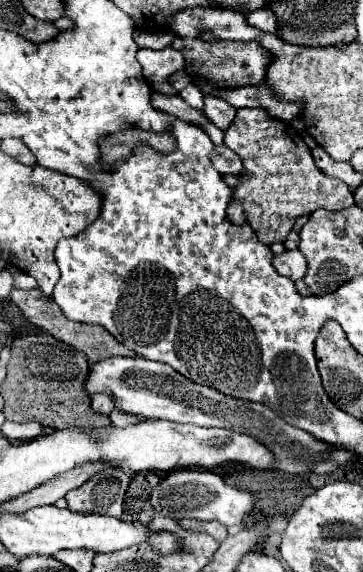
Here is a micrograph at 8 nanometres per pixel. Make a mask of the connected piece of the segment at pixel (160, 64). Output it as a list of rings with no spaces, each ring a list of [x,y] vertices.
[[[172,46],[161,50],[138,49],[138,63],[152,89],[162,93],[176,93],[168,83],[168,77],[184,68],[182,53]]]

